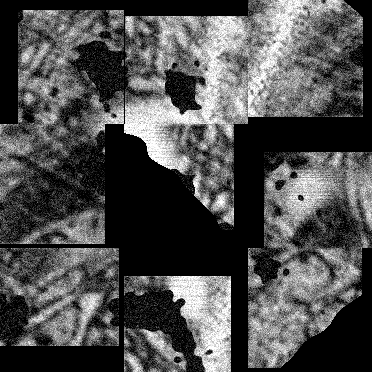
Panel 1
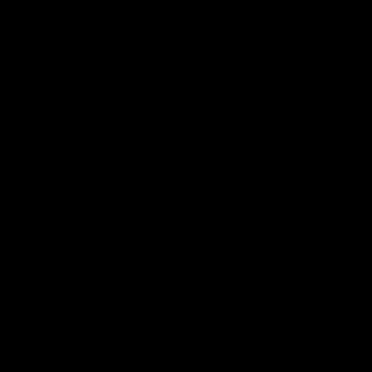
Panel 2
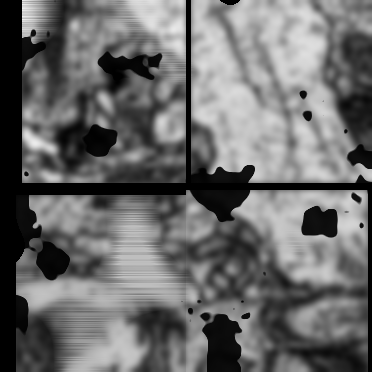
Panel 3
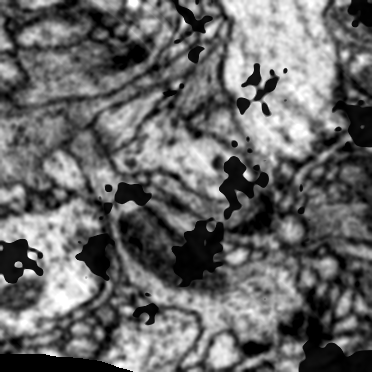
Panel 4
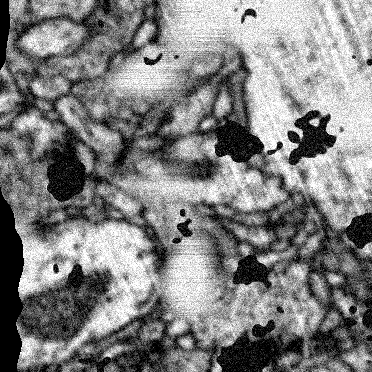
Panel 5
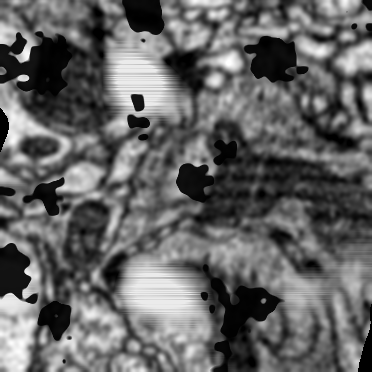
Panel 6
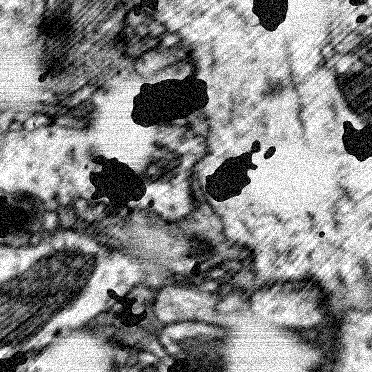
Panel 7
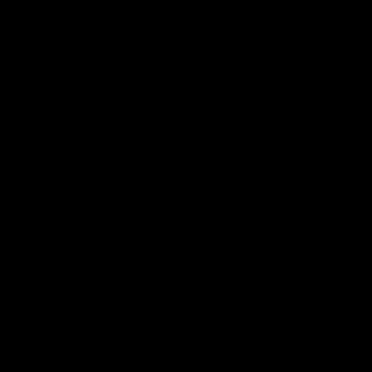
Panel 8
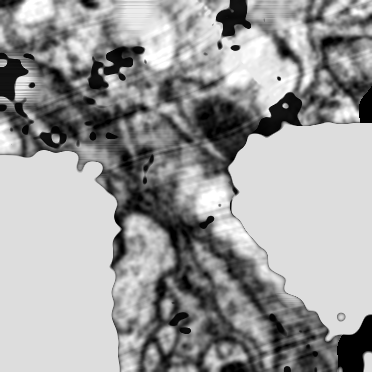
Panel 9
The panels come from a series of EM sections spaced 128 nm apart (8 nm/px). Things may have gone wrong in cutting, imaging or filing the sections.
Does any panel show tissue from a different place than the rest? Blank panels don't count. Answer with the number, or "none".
9

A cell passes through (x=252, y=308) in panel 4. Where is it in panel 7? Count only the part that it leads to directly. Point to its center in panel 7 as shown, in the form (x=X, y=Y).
(x=184, y=304)

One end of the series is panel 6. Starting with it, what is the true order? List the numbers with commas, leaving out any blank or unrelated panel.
6, 1, 4, 5, 3, 7

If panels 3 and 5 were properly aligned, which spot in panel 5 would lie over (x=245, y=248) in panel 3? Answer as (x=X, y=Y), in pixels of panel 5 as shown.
(x=291, y=222)

